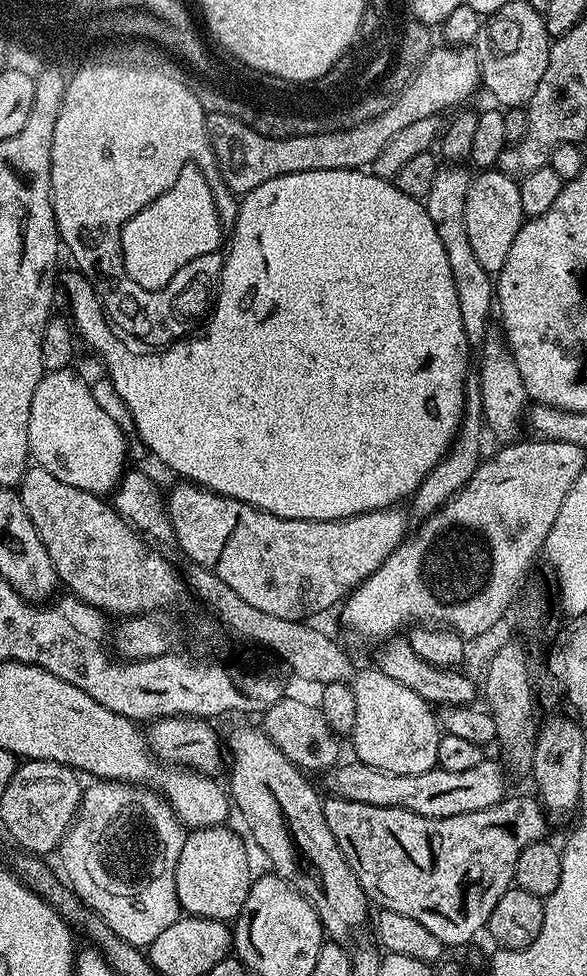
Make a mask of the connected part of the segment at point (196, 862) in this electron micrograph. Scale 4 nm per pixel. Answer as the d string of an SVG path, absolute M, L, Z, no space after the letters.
M228 826L198 828L185 835L182 854L178 854L175 882L178 902L187 915L225 922L235 921L246 902L246 894L250 894L253 879L254 871L252 872L252 860L248 857L248 848L244 845L243 838L238 833L231 832Z

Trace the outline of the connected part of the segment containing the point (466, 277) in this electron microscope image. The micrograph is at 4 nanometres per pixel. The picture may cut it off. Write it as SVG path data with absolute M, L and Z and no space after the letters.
M464 166L441 167L430 188L426 207L434 230L438 230L438 238L442 238L442 250L446 250L450 261L450 274L454 274L454 290L458 290L458 306L462 310L462 330L466 330L469 345L480 346L490 332L488 319L494 316L494 276L478 262L470 247L470 237L466 235L466 194L470 194L472 182L473 177L468 176Z

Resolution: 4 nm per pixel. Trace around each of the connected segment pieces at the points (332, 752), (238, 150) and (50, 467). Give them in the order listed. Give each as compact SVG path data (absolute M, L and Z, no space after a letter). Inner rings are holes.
M281 695L280 701L270 706L262 714L262 727L264 733L276 743L301 770L316 772L321 769L335 768L341 763L340 740L341 737L332 731L326 718L323 707L311 704L308 700L299 700L296 696Z
M443 46L444 48L437 47L431 54L428 55L426 62L420 65L419 68L416 69L411 80L408 81L407 84L404 85L404 99L400 102L400 104L396 104L395 108L391 109L391 112L388 112L388 116L383 116L381 120L376 120L376 123L368 124L368 127L356 129L355 132L348 132L347 135L339 135L339 136L322 136L322 137L313 137L311 139L302 139L302 140L284 140L283 143L276 143L276 140L261 140L260 136L253 135L252 132L249 132L247 128L243 128L240 124L233 123L233 120L229 120L227 116L222 115L220 112L213 112L208 116L208 135L212 138L212 145L214 146L214 150L216 151L216 157L218 158L218 162L220 163L220 169L222 170L222 180L226 182L226 186L230 189L230 191L243 194L249 192L250 190L254 190L254 186L262 186L262 182L270 182L270 178L278 178L279 176L285 176L286 174L298 174L299 172L309 172L310 170L346 170L347 168L355 168L357 170L367 169L370 165L372 165L375 160L378 158L380 154L382 154L382 150L386 150L386 144L390 142L399 132L402 130L406 130L406 126L413 125L414 122L422 122L422 118L430 118L431 116L439 117L441 115L440 112L444 112L447 108L455 109L457 106L455 104L460 104L463 102L467 96L472 96L476 92L476 87L479 89L481 87L482 81L480 78L480 64L476 61L476 53L473 51L471 47L464 46Z
M69 367L46 372L35 387L34 396L31 398L30 425L27 431L29 455L37 467L46 469L66 485L104 496L115 489L126 470L128 438L114 422L114 418L95 402L91 383L86 382L74 371L75 369Z

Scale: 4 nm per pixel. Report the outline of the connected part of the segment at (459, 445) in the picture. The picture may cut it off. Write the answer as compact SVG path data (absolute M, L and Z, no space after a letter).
M472 378L464 385L464 415L460 419L458 435L453 440L448 453L440 459L438 466L420 484L420 489L411 497L410 516L413 521L423 522L430 519L444 504L454 499L467 486L474 470L482 462L480 439L486 436L486 421L482 408L482 390L479 379Z

